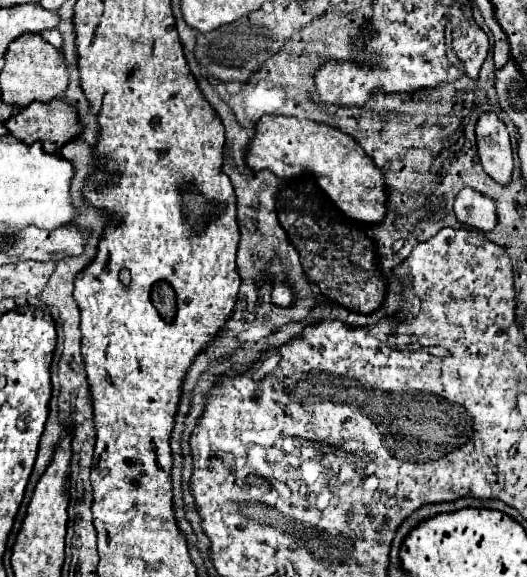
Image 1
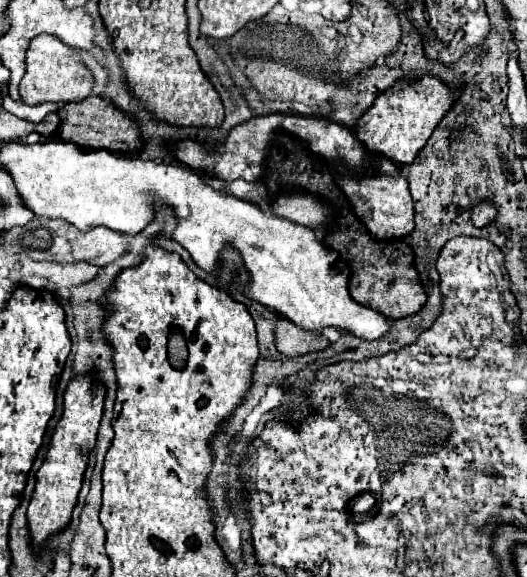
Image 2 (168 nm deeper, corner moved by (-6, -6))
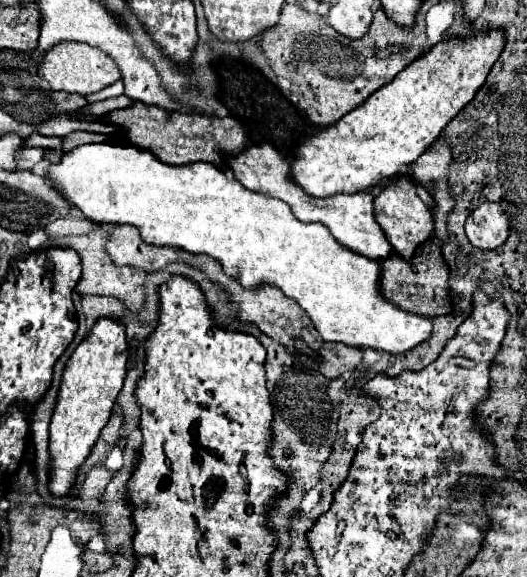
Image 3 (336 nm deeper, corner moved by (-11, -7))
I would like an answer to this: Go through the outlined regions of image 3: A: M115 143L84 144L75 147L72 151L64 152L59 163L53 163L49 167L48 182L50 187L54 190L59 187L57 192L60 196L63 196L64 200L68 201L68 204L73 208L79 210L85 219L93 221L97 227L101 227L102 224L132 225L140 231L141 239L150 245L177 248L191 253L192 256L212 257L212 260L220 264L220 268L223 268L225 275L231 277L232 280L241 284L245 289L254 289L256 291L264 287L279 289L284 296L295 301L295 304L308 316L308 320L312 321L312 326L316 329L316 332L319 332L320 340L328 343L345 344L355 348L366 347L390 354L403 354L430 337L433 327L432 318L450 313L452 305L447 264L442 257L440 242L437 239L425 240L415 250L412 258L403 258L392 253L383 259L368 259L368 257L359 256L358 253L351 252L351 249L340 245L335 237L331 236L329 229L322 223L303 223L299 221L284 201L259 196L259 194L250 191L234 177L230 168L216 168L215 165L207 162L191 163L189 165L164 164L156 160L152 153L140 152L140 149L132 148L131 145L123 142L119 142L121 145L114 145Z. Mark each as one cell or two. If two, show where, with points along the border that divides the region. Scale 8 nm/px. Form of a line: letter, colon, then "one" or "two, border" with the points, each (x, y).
A: two, border (378, 260), (378, 293), (385, 300), (399, 308), (431, 318)

